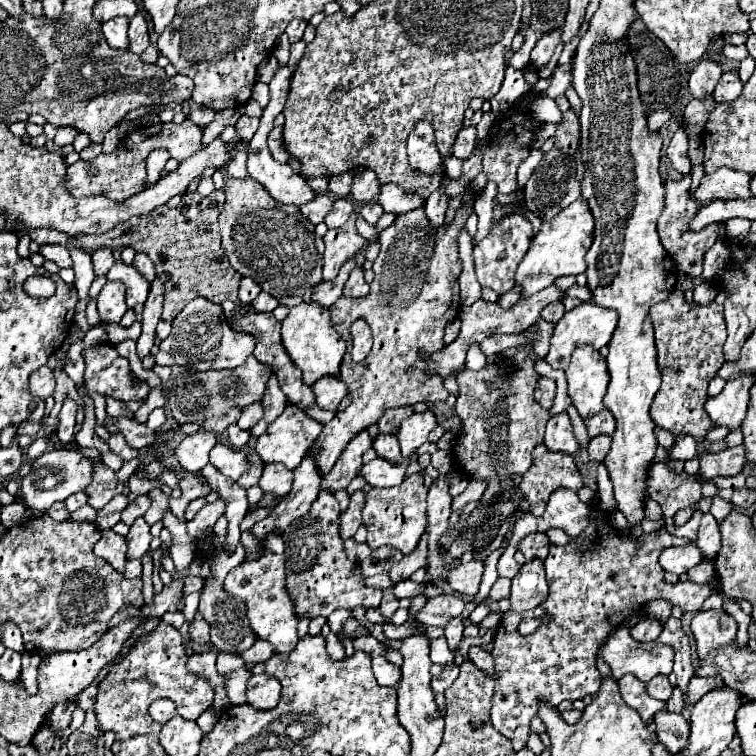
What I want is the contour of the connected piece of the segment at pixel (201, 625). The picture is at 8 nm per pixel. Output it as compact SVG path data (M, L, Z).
M194 620L190 624L190 640L198 644L206 644L210 640L210 624L204 620Z

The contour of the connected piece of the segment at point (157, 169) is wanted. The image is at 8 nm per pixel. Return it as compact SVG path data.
M154 150L148 160L146 160L146 168L148 168L148 184L156 184L160 180L160 172L164 170L166 162L168 162L170 154L168 150Z

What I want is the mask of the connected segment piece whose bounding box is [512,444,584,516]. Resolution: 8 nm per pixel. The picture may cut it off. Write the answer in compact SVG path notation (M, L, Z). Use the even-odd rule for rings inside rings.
M538 444L536 448L534 448L534 452L532 452L532 466L530 466L530 470L522 476L522 484L520 484L520 476L518 474L514 474L512 476L512 486L514 488L518 488L522 494L524 494L524 498L526 498L526 502L530 504L530 514L534 514L534 516L542 516L544 514L544 508L546 508L546 504L548 504L548 498L550 498L550 494L554 492L554 490L558 490L558 488L570 488L570 490L580 490L584 484L582 484L582 476L580 476L580 472L578 472L578 468L576 468L576 464L574 464L574 458L570 456L570 454L562 454L562 452L552 452L552 450L546 450L546 446L544 444Z

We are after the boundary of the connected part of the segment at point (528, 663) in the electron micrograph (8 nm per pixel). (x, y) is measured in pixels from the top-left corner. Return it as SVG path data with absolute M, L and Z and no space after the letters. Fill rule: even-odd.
M594 508L590 516L590 526L586 532L582 532L578 538L574 538L566 546L550 546L550 554L544 560L546 568L546 580L550 586L550 596L546 598L544 604L536 606L534 610L526 612L506 612L498 624L496 636L494 636L494 662L498 670L498 686L494 688L494 698L492 698L492 724L494 728L504 734L512 744L514 750L526 748L528 736L530 736L530 720L532 712L538 712L538 704L546 702L548 706L558 706L564 700L580 700L586 694L596 694L600 688L600 672L596 668L596 652L600 644L606 640L608 632L618 628L626 616L630 616L634 610L640 610L646 602L654 598L664 598L670 600L674 606L680 606L684 612L698 612L702 608L702 602L712 594L710 584L696 584L689 580L669 584L664 580L664 570L658 564L658 556L664 548L670 546L684 546L688 544L686 538L676 538L672 536L666 528L654 534L644 534L640 540L634 538L620 538L616 530L608 522L608 514ZM548 616L550 622L538 632L530 636L518 634L518 624L528 618L544 618Z

